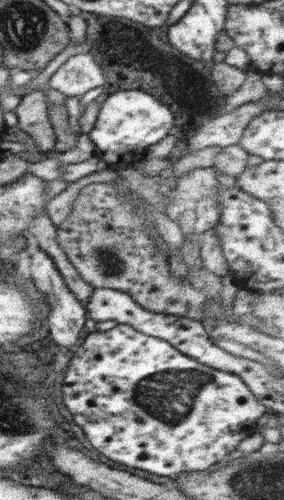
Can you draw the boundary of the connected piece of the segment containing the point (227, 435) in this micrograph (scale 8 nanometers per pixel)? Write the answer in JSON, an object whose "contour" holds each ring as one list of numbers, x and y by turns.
{"contour":[[116,325,114,328,105,331,95,331,87,333,83,338,84,342,73,351,73,356,70,358,66,372,64,372,64,380,60,386,61,393,63,394,64,404,70,414,73,414,73,419,86,434,86,438,90,440,90,444,104,455,104,457,130,466,132,470,140,472,140,474,154,474,154,476,164,476,164,480,172,480,178,477,181,473,192,472,194,470,206,470,218,462,224,462,228,454,232,453,236,446,244,440,252,430,255,430,256,420,262,414,268,412,265,404,260,404,257,396,250,391,248,385,238,376,226,371,216,370,215,368,206,366,179,350,174,346,155,336,148,336,143,332,138,332,130,325]]}

